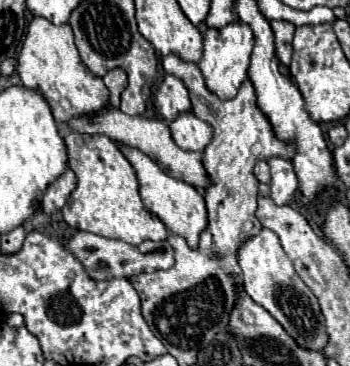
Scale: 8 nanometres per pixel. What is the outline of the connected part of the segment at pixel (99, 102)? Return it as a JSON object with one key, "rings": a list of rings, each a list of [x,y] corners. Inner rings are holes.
{"rings":[[[34,18],[28,26],[26,40],[18,54],[16,66],[20,80],[28,88],[40,88],[52,108],[56,122],[68,124],[72,118],[94,116],[110,106],[110,92],[100,76],[94,76],[80,60],[74,46],[74,34],[70,24],[52,24],[44,18]]]}

